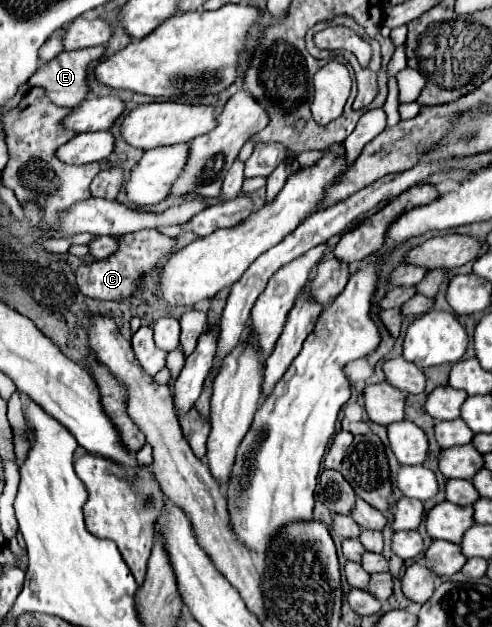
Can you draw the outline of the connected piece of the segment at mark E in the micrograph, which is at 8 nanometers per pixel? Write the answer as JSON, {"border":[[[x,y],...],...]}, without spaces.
{"border":[[[88,47],[88,49],[78,49],[78,51],[62,51],[58,57],[54,57],[50,63],[42,65],[32,77],[30,77],[30,85],[32,87],[44,87],[48,91],[48,97],[62,107],[76,107],[80,105],[80,101],[86,99],[86,95],[90,93],[88,87],[88,65],[92,61],[98,61],[104,55],[106,47]]]}

